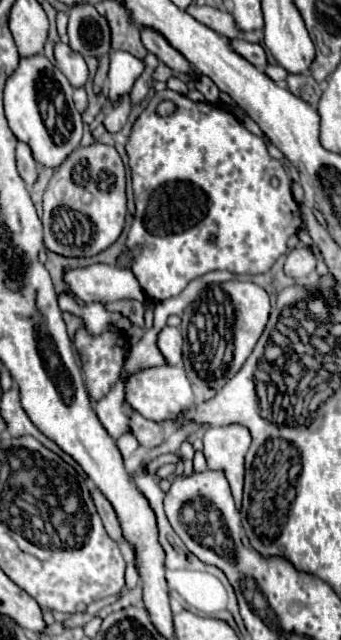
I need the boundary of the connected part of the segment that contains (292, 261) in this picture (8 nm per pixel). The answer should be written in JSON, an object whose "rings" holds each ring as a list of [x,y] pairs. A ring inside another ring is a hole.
{"rings":[[[306,246],[290,250],[286,256],[286,262],[284,262],[284,274],[294,280],[306,278],[314,268],[316,268],[316,258],[314,258],[312,250]]]}

